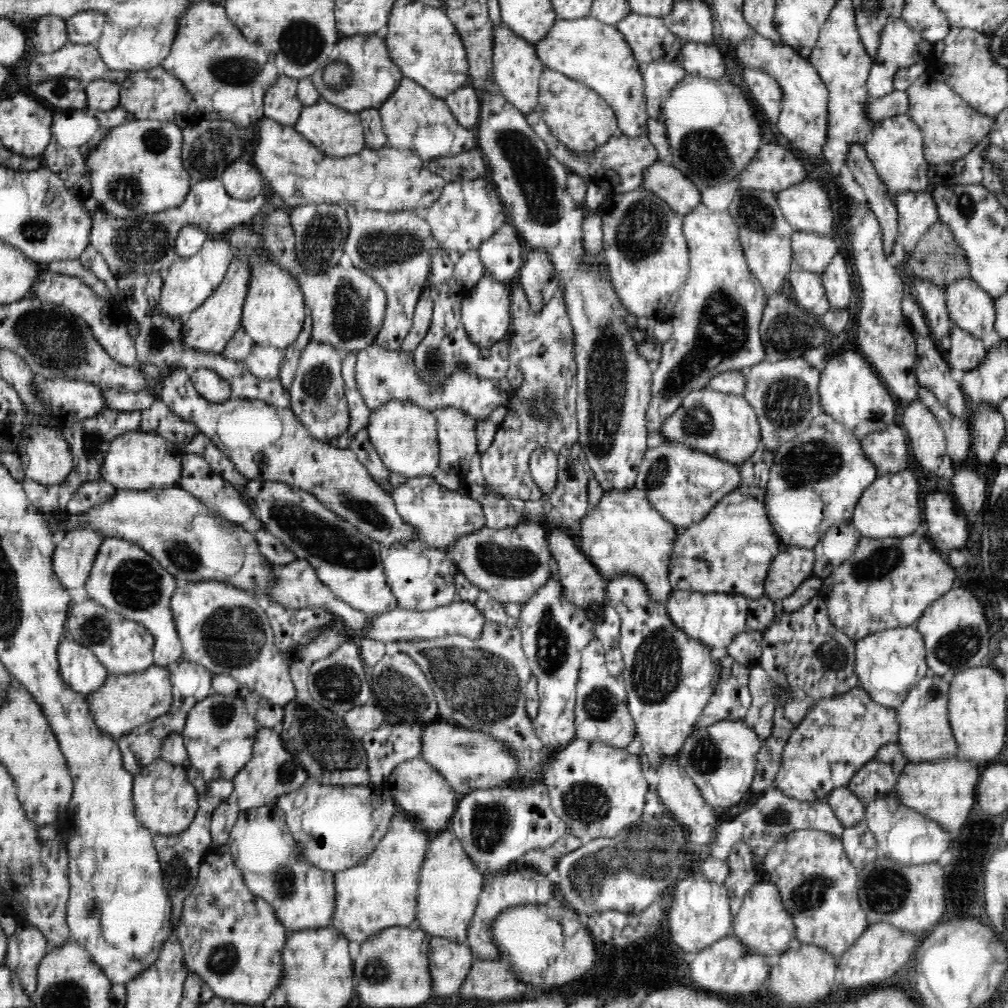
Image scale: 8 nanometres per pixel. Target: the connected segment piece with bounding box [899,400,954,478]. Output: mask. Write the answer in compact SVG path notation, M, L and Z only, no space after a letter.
M916 400L904 410L899 424L906 434L913 464L916 462L936 476L952 478L954 466L947 453L944 431L934 414Z

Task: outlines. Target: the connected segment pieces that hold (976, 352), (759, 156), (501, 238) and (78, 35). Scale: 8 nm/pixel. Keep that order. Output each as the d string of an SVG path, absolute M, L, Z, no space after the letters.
M951 328L948 345L944 348L944 357L951 369L970 373L978 369L988 357L988 342L976 339L964 330Z
M786 142L762 144L754 158L739 171L735 183L742 189L777 193L802 182L806 169L794 149L786 148L791 148Z
M504 223L486 242L478 248L485 272L502 282L514 278L522 263L525 251L515 228Z
M85 10L65 18L65 23L70 42L80 45L96 44L103 33L106 15L100 11Z

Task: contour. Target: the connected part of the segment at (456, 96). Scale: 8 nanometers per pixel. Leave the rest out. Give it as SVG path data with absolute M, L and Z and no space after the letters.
M465 86L456 90L444 101L452 111L454 118L460 123L460 126L468 129L476 126L480 105L477 91L473 87Z

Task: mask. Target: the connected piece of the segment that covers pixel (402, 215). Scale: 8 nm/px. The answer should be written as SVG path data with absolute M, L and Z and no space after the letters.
M344 205L344 207L349 218L349 236L344 251L350 256L354 266L369 274L387 295L385 320L382 322L381 333L377 335L375 344L384 349L398 351L401 349L402 341L406 339L413 328L413 316L418 298L420 298L422 290L428 288L425 280L430 268L431 256L436 249L440 249L440 245L433 237L428 221L419 212L384 212L350 205Z

